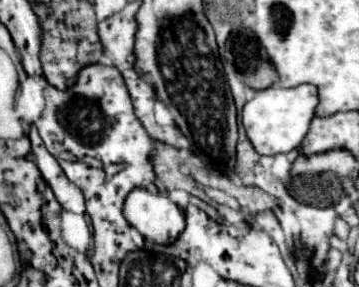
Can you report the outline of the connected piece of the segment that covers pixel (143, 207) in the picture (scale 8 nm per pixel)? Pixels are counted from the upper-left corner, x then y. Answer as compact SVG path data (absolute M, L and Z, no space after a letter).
M143 187L133 189L123 203L123 215L125 219L137 227L137 231L147 239L153 239L155 243L171 243L177 239L177 235L185 229L185 215L183 211L169 199L167 191L147 191Z

